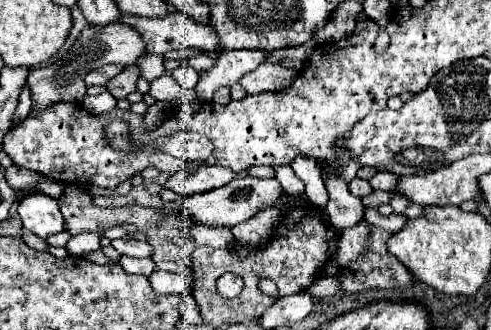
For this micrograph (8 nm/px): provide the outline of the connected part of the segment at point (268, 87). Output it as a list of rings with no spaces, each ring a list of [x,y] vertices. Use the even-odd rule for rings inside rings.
[[[262,62],[256,70],[242,76],[240,84],[248,94],[262,94],[284,90],[284,86],[290,86],[290,82],[294,82],[294,78],[296,70],[288,70],[272,62]]]

